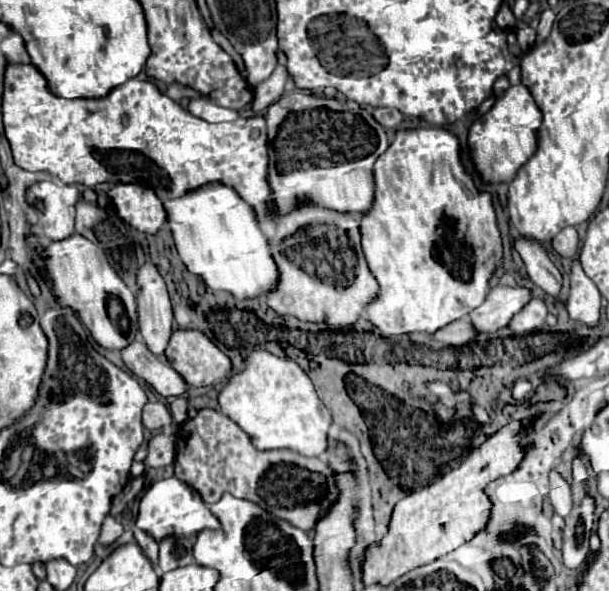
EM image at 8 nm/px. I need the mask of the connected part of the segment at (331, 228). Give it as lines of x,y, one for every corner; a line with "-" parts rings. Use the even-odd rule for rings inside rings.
302,204
286,216
276,218
276,232
270,238
270,246
272,256
280,266
280,286
272,294
268,294
268,306
282,316
294,316
304,322
346,328
354,326
364,316
368,304
374,302
380,292
378,282
368,270
362,252
358,214
340,214
334,210
326,210
322,206

